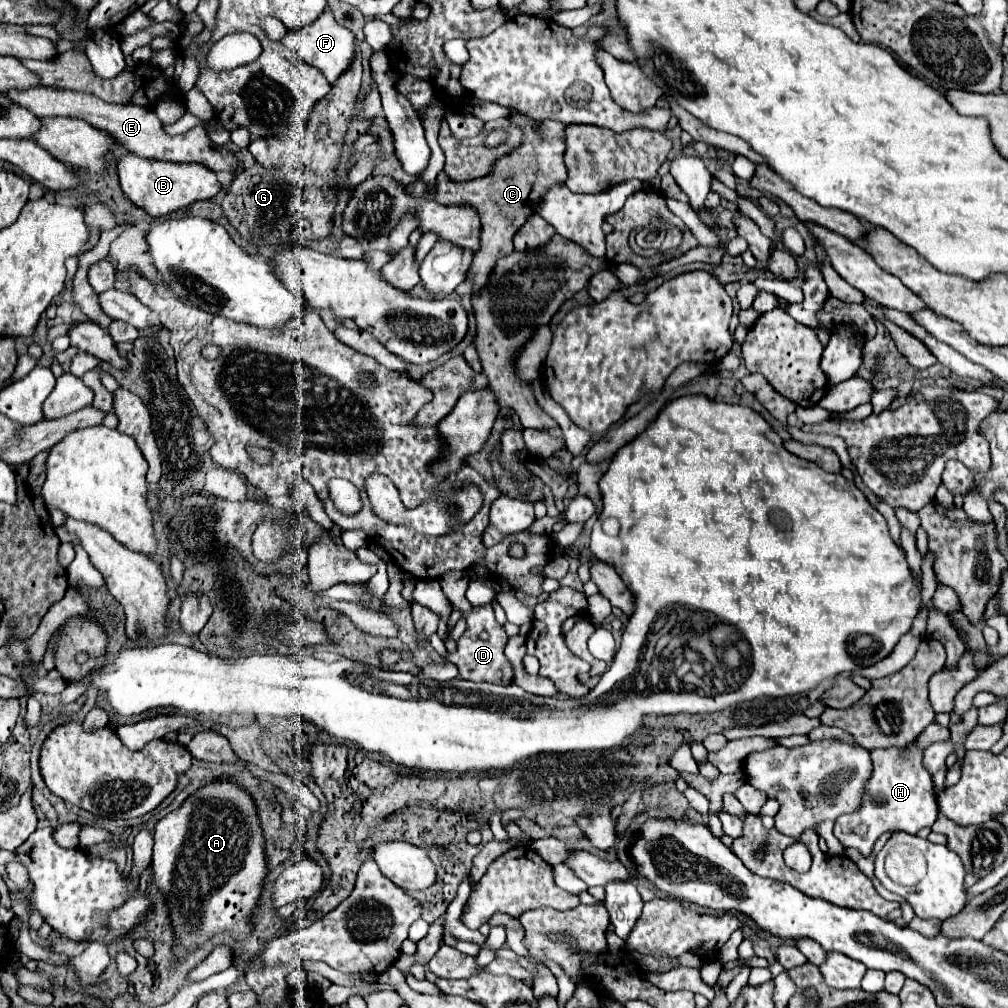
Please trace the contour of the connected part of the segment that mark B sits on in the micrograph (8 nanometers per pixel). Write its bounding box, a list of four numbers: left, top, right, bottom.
[116,152,222,218]

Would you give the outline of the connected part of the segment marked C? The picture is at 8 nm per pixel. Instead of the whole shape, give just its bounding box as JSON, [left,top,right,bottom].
[436,110,568,292]

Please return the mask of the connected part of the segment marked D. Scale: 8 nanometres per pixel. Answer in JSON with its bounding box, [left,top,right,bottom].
[448,604,512,684]

